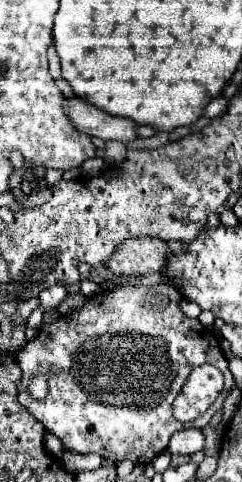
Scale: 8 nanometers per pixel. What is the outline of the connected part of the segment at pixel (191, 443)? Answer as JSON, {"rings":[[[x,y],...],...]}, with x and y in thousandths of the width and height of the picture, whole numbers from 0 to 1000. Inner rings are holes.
{"rings":[[[744,890],[702,907],[694,936],[711,944],[802,944],[843,932],[843,902],[826,890]]]}

